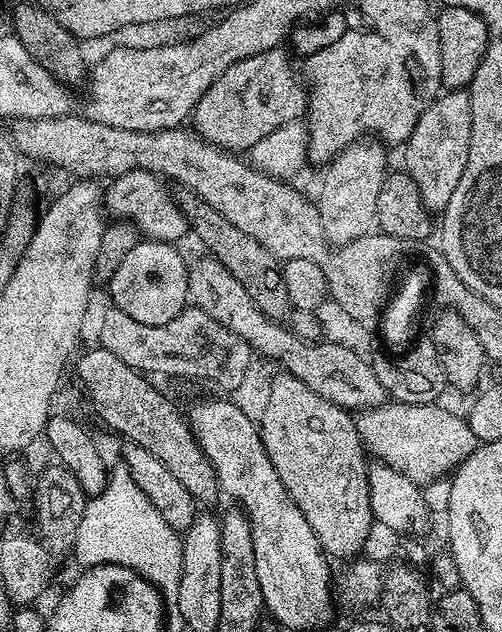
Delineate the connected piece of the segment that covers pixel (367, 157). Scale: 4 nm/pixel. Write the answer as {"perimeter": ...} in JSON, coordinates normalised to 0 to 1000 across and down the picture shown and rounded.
{"perimeter":[[[749,217],[721,218],[717,225],[701,225],[665,247],[661,256],[645,267],[647,283],[639,288],[639,309],[627,313],[631,334],[643,348],[643,367],[665,391],[699,386],[699,380],[715,380],[715,373],[737,369],[751,348],[751,324],[755,323],[755,297],[763,297],[763,285],[771,274],[767,264],[767,237]]]}

